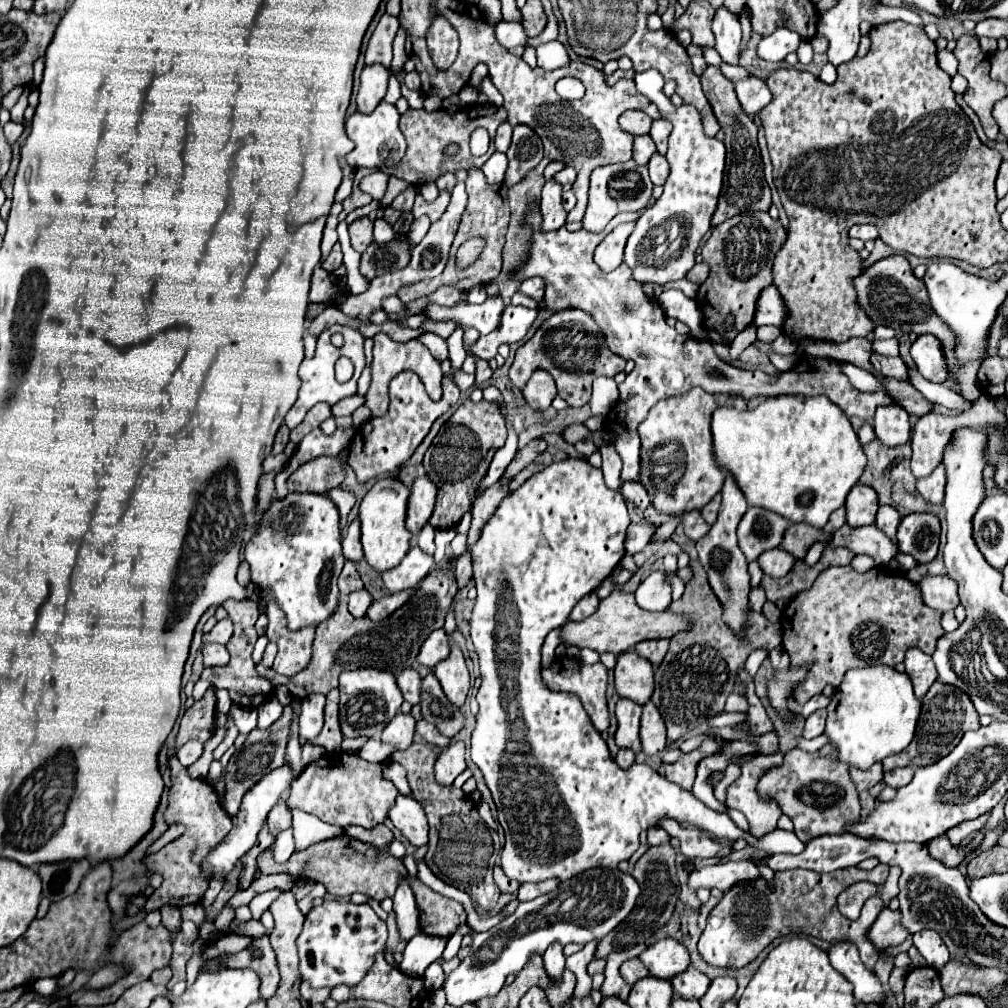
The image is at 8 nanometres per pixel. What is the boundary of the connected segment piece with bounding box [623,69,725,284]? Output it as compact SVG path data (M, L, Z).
M648 69L636 73L633 80L637 84L637 90L657 104L661 118L673 124L667 150L671 174L663 186L663 196L639 216L635 230L627 240L623 262L631 266L639 282L665 284L685 278L685 274L695 264L695 250L701 238L711 230L711 218L717 210L717 200L723 188L725 144L703 134L701 118L695 106L677 108L671 104L671 100L663 92L665 81L659 70Z

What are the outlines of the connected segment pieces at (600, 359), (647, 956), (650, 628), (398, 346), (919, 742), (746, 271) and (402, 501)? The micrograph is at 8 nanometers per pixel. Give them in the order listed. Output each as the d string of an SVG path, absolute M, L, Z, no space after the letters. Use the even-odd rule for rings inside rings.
M573 308L555 312L541 324L541 328L533 334L533 338L529 338L523 346L519 346L515 362L509 370L509 378L517 388L523 388L531 378L531 374L539 368L547 370L553 376L559 396L569 406L583 406L591 398L593 378L599 376L613 378L617 372L625 368L625 360L607 348L605 338L599 332L599 326L593 320L593 316Z
M663 938L651 944L639 960L645 964L651 976L671 980L675 974L681 974L689 968L689 952L683 944L673 938Z
M613 590L607 598L599 602L599 608L595 614L581 622L567 620L563 624L561 632L561 642L563 644L573 644L579 648L591 648L597 652L613 652L621 654L629 648L633 648L641 640L649 638L671 638L679 630L685 630L689 626L689 618L681 614L671 614L671 612L649 612L643 610L635 604L633 594L625 594L621 590Z
M379 332L373 336L373 364L371 364L371 386L365 394L365 406L371 410L371 416L373 418L379 418L387 412L387 386L389 386L389 380L399 374L401 370L413 370L417 372L423 382L425 382L425 388L427 388L427 394L433 398L433 400L439 400L441 398L441 380L443 380L443 374L441 374L441 364L431 356L431 352L417 340L409 340L409 342L395 342L391 340L387 334Z
M935 680L935 684L929 688L929 692L923 698L923 708L921 708L921 716L917 722L917 734L911 742L911 746L907 746L907 750L903 750L903 754L895 754L891 758L883 760L883 770L895 770L897 766L927 766L931 762L937 762L939 758L947 756L961 740L961 736L967 730L979 730L979 714L969 698L969 694L965 694L963 690L959 690L957 686L951 684L943 684L941 680Z
M767 212L737 214L713 228L711 238L707 240L701 252L703 262L711 268L711 272L697 292L697 304L705 316L707 328L721 332L727 338L727 342L733 342L735 334L753 322L757 298L763 288L773 284L773 258L783 248L785 240L787 232L783 230L781 222L773 220ZM729 312L735 314L737 330L723 332L721 324Z
M381 478L373 484L373 488L363 496L359 504L359 520L361 520L361 544L365 552L365 560L379 572L395 568L409 550L409 530L405 528L407 518L407 500L409 488L399 478Z

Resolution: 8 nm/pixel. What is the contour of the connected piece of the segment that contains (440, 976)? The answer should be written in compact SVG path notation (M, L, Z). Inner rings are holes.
M437 960L437 962L433 962L427 970L425 970L425 986L429 988L429 990L437 990L437 988L441 988L443 986L443 982L445 982L445 974L443 974L443 968L441 968L441 962Z

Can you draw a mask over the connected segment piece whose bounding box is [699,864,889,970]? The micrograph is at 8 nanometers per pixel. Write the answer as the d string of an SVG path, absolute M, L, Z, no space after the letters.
M877 864L873 870L861 870L857 866L847 870L835 870L831 874L819 874L813 870L781 870L773 876L773 890L769 888L765 878L757 878L753 882L739 882L731 886L731 890L723 896L723 900L711 910L707 918L707 926L699 938L699 954L701 958L725 970L737 970L755 960L775 938L787 934L813 934L827 942L835 940L851 940L859 946L861 962L873 970L879 960L879 950L867 938L869 928L879 916L883 902L879 898L869 898L861 910L857 920L845 918L837 910L837 894L849 888L855 882L873 882L883 884L889 876L887 864Z

